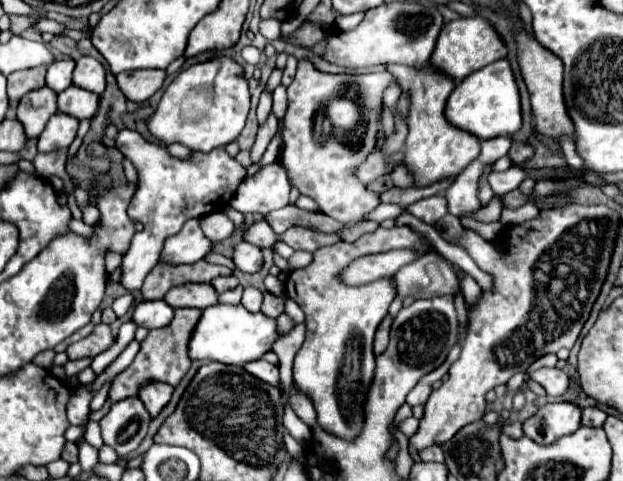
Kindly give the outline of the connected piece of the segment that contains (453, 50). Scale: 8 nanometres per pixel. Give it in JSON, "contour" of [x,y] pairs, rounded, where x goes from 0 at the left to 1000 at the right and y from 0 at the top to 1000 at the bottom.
{"contour":[[[764,33],[764,37],[732,37],[732,42],[709,54],[706,79],[700,87],[700,104],[690,121],[690,133],[697,141],[703,141],[706,150],[726,158],[732,170],[738,170],[751,154],[777,141],[780,133],[803,125],[803,121],[812,121],[812,112],[815,112],[812,91],[806,87],[803,71],[793,62],[793,54],[780,37],[770,37],[770,33]]]}

